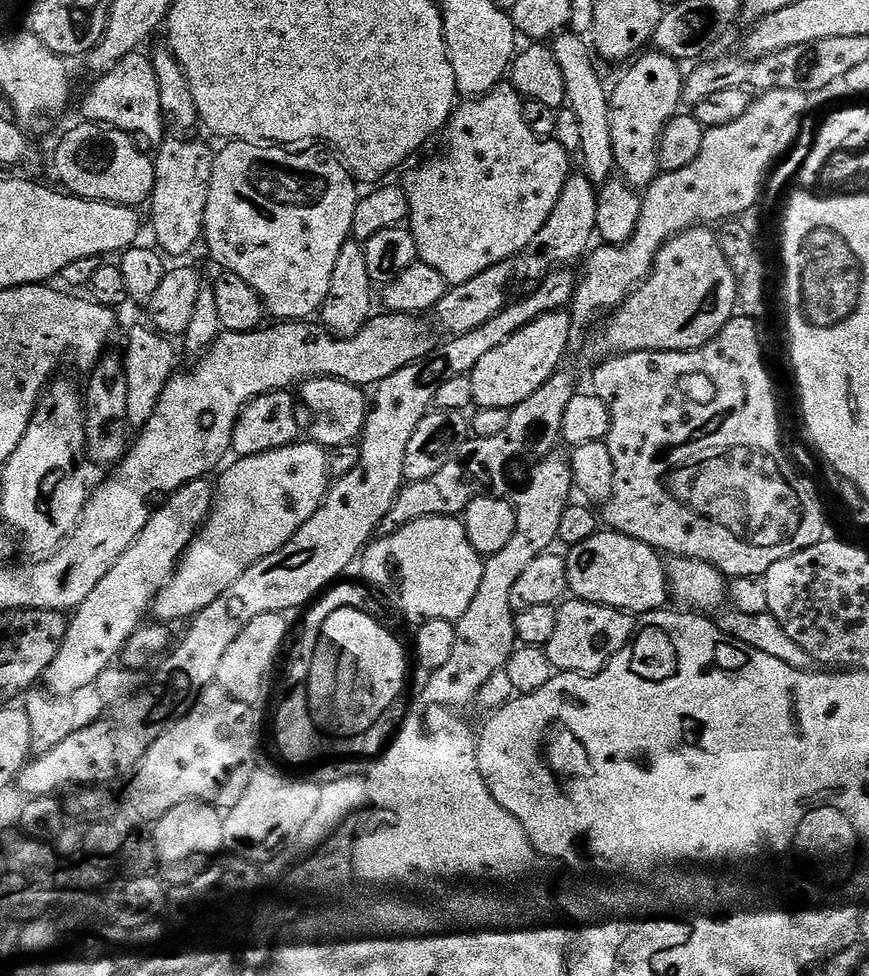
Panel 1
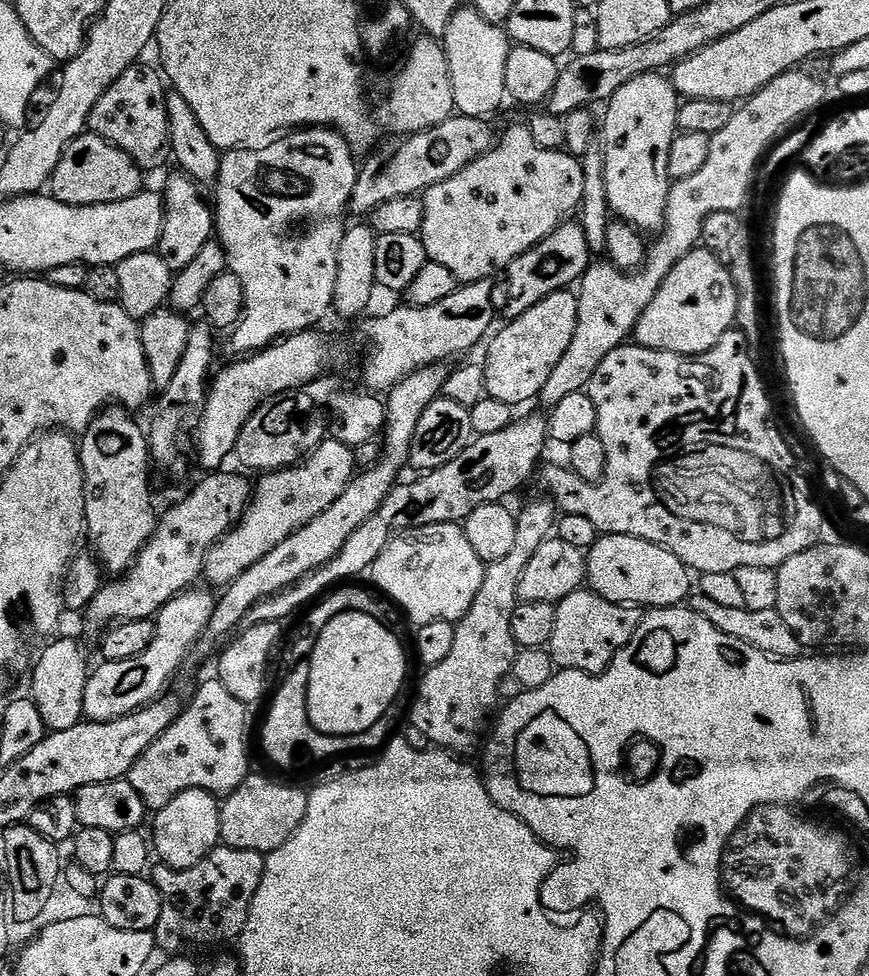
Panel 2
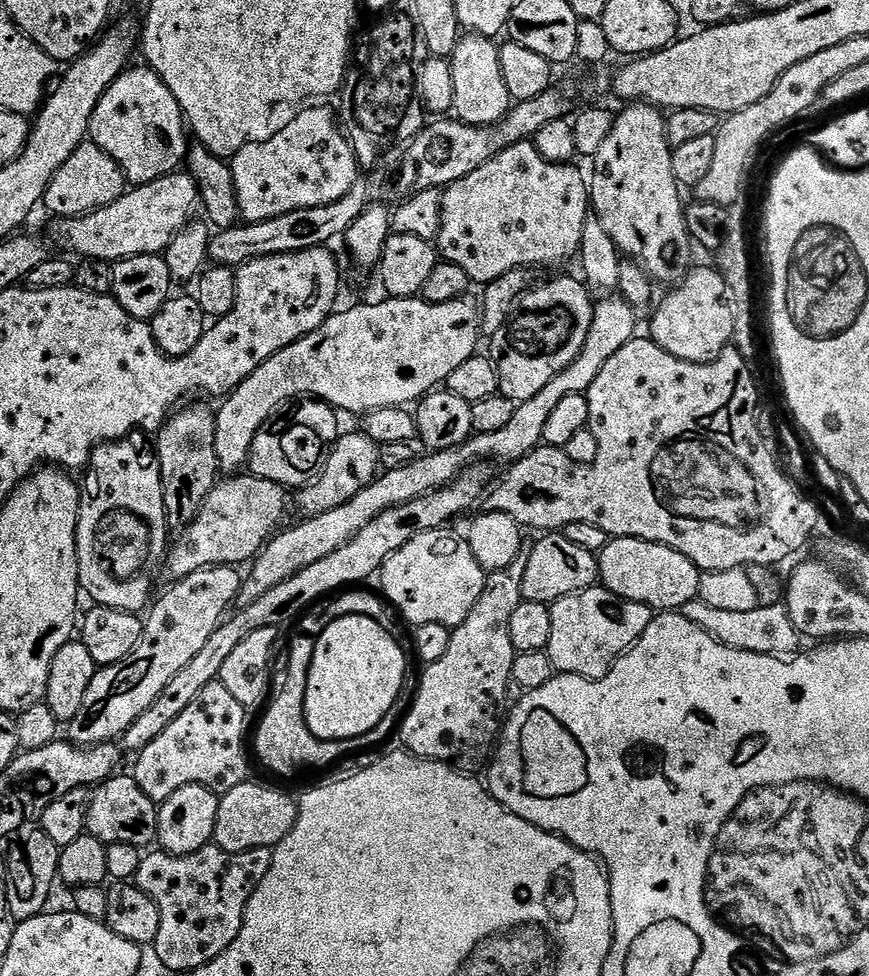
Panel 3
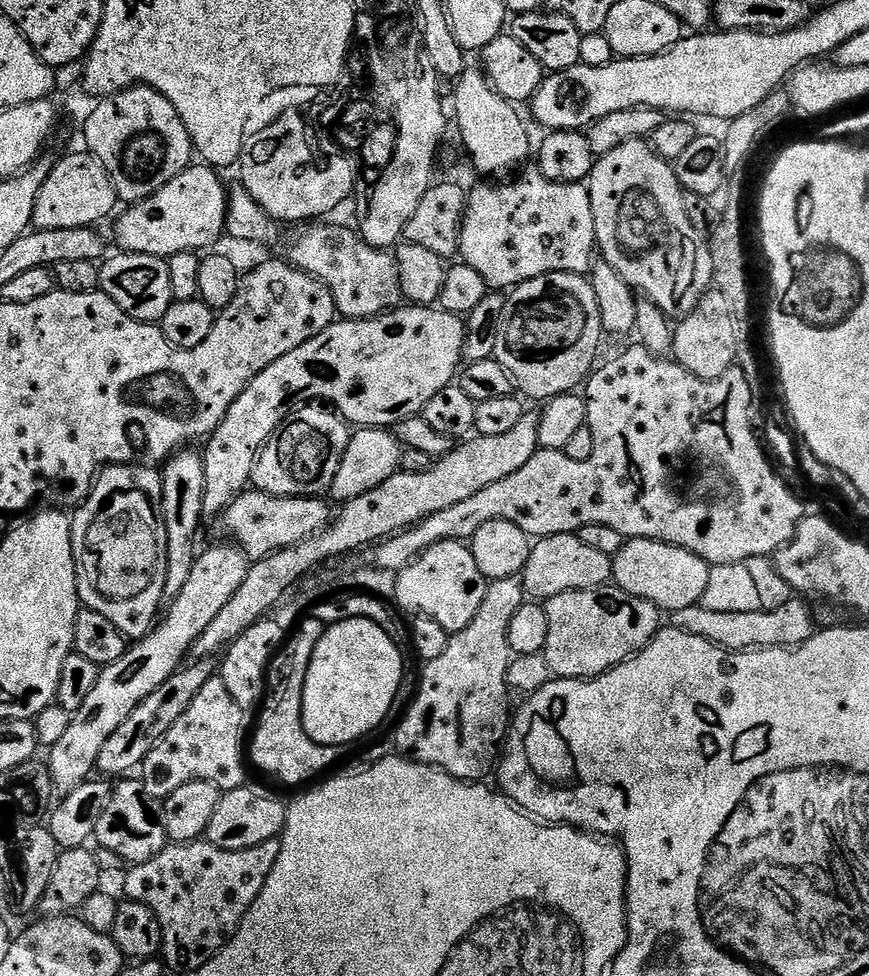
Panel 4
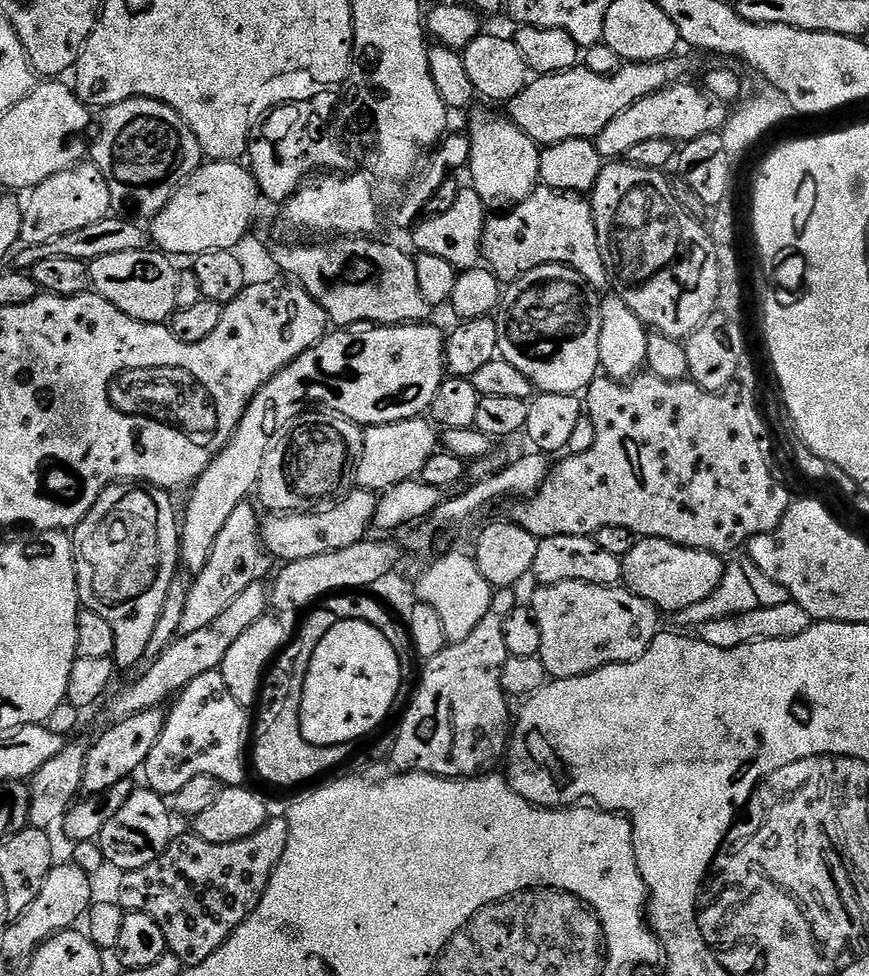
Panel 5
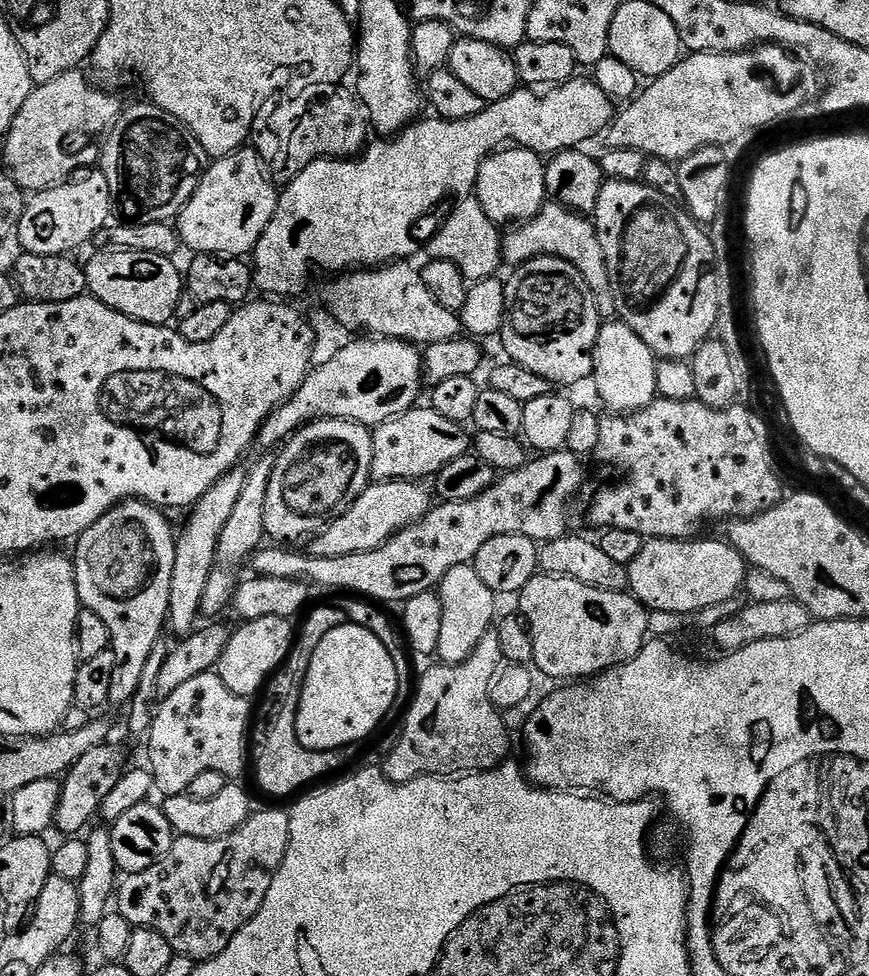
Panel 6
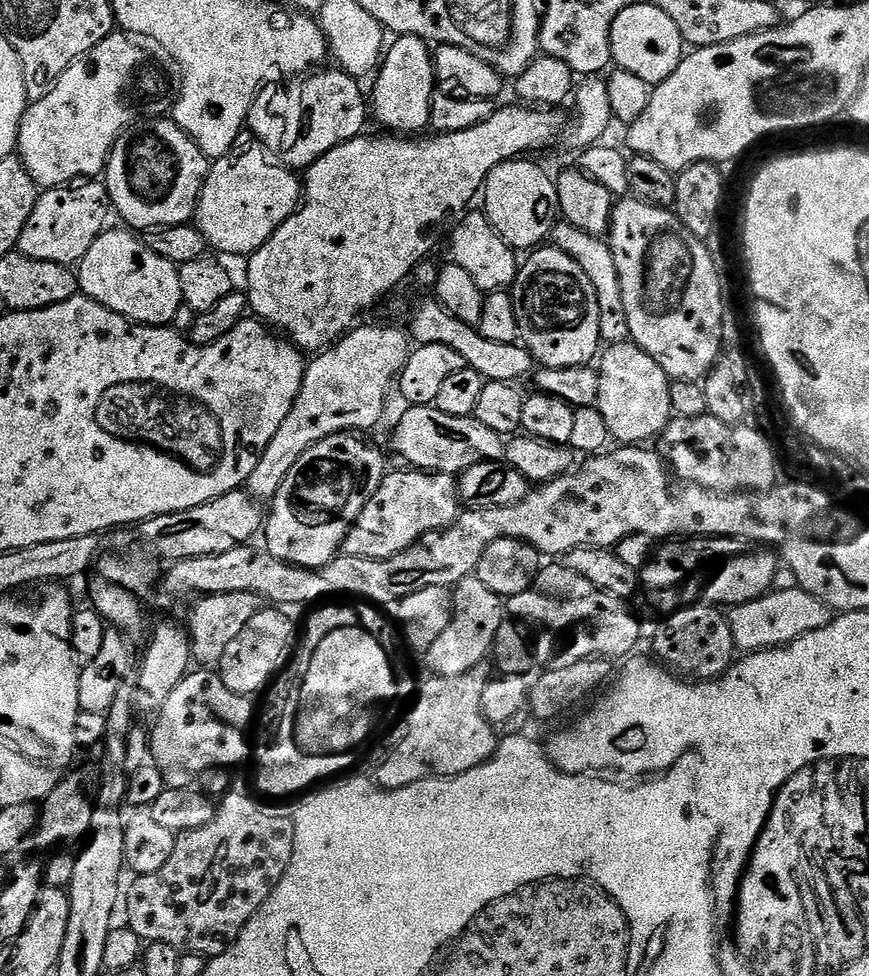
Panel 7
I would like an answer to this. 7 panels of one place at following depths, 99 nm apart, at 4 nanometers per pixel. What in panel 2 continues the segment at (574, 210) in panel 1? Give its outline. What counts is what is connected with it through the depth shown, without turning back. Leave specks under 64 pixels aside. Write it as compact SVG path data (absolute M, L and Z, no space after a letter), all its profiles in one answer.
M565 222L557 226L542 242L535 244L526 254L514 258L506 269L508 276L508 305L505 317L517 320L526 310L542 302L550 294L562 292L579 285L594 254L588 249L586 230L579 222Z

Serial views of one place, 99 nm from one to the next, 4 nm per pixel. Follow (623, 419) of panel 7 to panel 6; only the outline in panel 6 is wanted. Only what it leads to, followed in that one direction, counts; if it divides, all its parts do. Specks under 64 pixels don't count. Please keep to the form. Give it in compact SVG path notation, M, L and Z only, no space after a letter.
M619 318L601 323L600 333L592 351L592 375L596 380L596 392L602 403L616 414L627 414L642 410L657 399L656 365L658 357L655 352L630 330L630 326Z

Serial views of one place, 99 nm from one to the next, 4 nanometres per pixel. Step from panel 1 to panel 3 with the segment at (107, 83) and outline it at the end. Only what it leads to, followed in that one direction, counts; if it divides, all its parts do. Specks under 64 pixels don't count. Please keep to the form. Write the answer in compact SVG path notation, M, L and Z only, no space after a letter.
M147 66L125 68L102 94L88 124L88 136L91 143L118 162L125 181L132 186L169 176L185 163L190 151L190 136L180 104L160 75Z

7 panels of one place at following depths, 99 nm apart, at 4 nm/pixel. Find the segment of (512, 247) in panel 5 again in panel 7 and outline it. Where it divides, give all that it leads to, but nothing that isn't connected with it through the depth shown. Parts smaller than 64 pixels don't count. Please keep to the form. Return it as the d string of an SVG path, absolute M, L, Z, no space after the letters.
M567 222L557 223L550 237L551 243L558 250L565 252L578 266L582 266L582 274L590 278L590 286L594 286L594 294L598 298L598 330L601 341L605 345L623 344L629 339L626 310L622 306L622 285L618 282L618 269L614 266L614 254L610 250L607 239L586 234L586 230L578 230L578 226Z

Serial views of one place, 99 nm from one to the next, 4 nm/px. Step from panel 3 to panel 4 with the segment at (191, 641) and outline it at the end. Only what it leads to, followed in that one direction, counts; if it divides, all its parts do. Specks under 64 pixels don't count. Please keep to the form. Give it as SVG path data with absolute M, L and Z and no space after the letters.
M228 542L220 543L224 544L218 545L217 548L208 548L205 552L203 549L197 555L194 570L190 570L190 579L182 589L182 594L178 594L178 598L167 605L168 613L166 608L152 631L141 640L135 641L129 647L127 654L118 658L118 662L103 665L94 691L86 698L86 702L82 702L80 709L72 713L72 721L70 727L66 729L66 734L62 734L62 738L58 738L58 742L51 745L49 752L52 753L46 757L48 772L52 776L52 787L57 793L67 794L78 786L88 783L90 777L97 771L98 754L102 746L106 746L110 734L114 734L114 730L118 730L118 726L122 726L122 722L130 718L132 711L146 698L150 698L150 694L154 694L154 690L158 690L158 686L162 686L166 678L170 678L182 667L185 663L184 655L187 657L192 651L194 642L202 638L202 630L206 630L206 626L210 626L210 622L214 622L214 618L222 614L226 602L230 602L238 586L246 582L246 574L250 567L248 555L239 546L233 546Z

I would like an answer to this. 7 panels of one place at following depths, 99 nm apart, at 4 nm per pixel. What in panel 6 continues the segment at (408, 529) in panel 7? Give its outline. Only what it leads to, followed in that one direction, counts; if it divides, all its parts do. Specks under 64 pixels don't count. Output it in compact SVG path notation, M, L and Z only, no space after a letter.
M386 480L369 483L368 488L362 490L362 494L354 497L351 501L352 505L349 503L339 515L332 518L337 518L337 520L327 521L329 524L325 532L323 529L319 534L311 537L311 555L338 558L380 548L395 532L401 532L406 526L418 522L432 509L434 506L433 493L429 489L428 493L423 488L424 486L423 483L414 480Z

